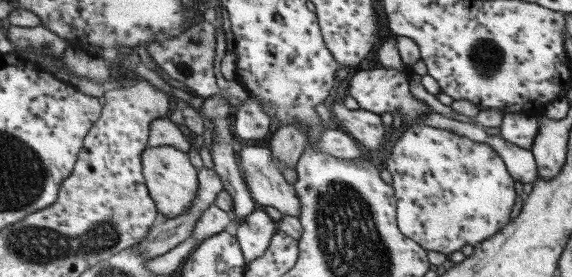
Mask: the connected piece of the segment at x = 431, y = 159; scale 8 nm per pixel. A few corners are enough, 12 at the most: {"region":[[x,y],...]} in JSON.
{"region":[[408,127],[386,168],[401,232],[450,255],[511,221],[503,158]]}

